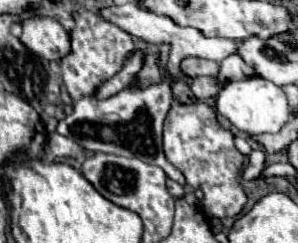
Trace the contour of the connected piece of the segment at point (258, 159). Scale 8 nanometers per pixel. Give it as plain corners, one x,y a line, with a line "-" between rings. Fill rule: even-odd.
252,150
248,156
248,164
245,166
242,178
250,181
258,178
265,167
265,154
262,150

